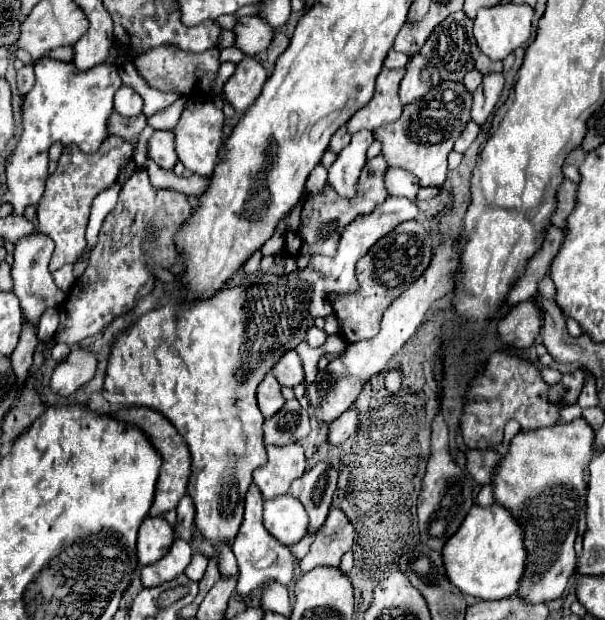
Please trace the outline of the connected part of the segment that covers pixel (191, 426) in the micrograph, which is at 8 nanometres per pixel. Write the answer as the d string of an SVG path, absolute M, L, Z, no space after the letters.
M389 196L381 206L377 206L367 216L357 216L341 234L337 256L313 256L309 268L303 272L293 272L289 276L273 276L271 284L261 286L235 286L217 292L213 298L203 298L195 306L185 302L171 302L163 308L151 310L141 316L125 334L113 344L103 396L111 404L123 406L145 406L161 412L183 436L193 456L191 476L187 484L187 494L195 504L195 528L213 546L229 544L239 532L243 522L243 502L245 492L251 484L251 474L255 468L267 462L263 446L263 414L257 406L255 390L271 366L283 356L283 352L297 348L305 340L307 328L313 326L315 318L325 318L333 314L329 294L351 294L355 292L355 262L369 250L379 238L383 238L393 226L401 222L415 220L417 206L407 198Z

